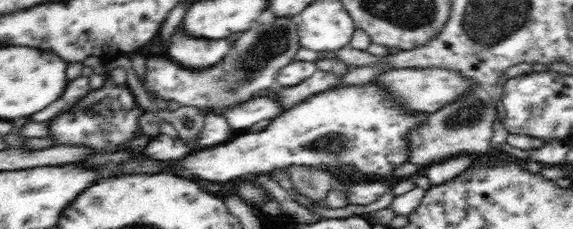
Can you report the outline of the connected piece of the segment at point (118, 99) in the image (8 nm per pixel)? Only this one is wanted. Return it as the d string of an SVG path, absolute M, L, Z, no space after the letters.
M108 77L100 89L90 91L69 111L52 119L48 137L54 139L54 145L85 145L91 147L95 153L114 153L120 149L120 145L126 145L136 135L140 135L138 119L143 114L129 86L115 85L111 77Z

